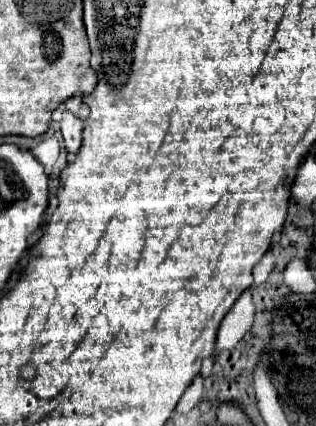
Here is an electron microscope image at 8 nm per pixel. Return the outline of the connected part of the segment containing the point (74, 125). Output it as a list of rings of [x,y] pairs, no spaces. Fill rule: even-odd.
[[[65,112],[61,120],[61,132],[65,140],[65,148],[69,154],[77,154],[81,148],[81,132],[83,132],[83,120],[73,116],[71,112]]]

